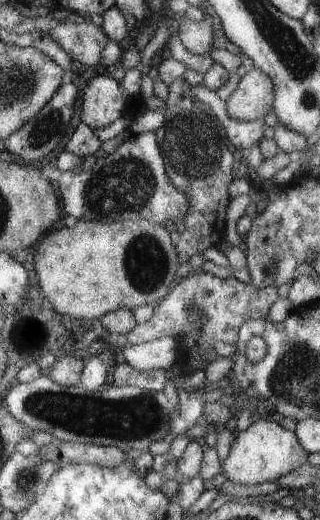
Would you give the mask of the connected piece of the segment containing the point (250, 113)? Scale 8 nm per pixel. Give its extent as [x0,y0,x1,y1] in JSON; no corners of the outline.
[226,69,273,121]

